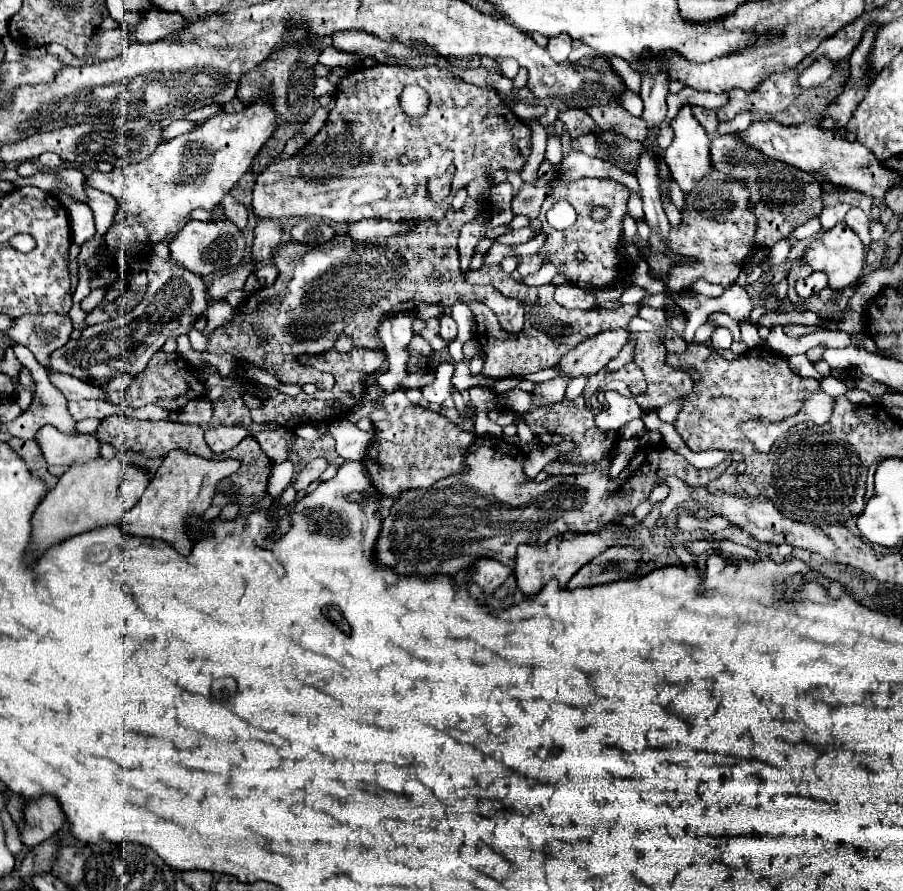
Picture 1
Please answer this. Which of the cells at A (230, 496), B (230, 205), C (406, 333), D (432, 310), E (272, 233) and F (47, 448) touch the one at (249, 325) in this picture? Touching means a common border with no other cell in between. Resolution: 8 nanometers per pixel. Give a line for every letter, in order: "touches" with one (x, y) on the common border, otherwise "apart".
A: apart
B: apart
C: touches (389, 315)
D: touches (428, 302)
E: touches (276, 250)
F: apart

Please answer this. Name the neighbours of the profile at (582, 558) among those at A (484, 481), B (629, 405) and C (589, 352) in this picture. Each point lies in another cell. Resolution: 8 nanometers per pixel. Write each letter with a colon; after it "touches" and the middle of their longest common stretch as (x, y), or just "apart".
A: touches (546, 542)
B: apart
C: apart

